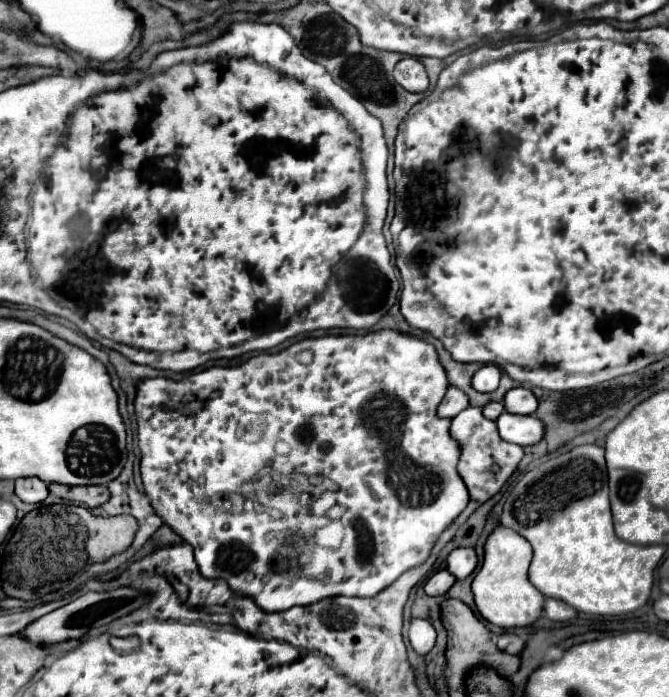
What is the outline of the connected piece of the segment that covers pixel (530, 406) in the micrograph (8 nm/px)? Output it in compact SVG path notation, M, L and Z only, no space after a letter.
M517 386L517 388L511 388L505 394L503 406L511 414L533 414L535 408L537 408L537 400L535 400L535 394L529 388Z

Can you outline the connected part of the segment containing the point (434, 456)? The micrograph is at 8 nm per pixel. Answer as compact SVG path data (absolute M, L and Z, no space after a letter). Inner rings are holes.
M381 330L381 332L373 332L369 336L307 338L307 340L291 344L289 348L285 348L279 354L261 354L261 356L247 360L241 366L235 366L235 368L213 366L205 372L191 374L181 382L173 382L167 378L145 380L137 386L137 396L135 396L138 444L141 454L143 454L143 458L141 458L143 486L145 486L147 496L151 498L153 508L159 512L163 522L169 524L185 542L189 542L193 546L195 562L197 562L201 574L207 578L225 578L235 592L251 596L259 608L265 608L265 612L283 612L291 606L313 604L315 600L323 600L327 596L337 596L337 594L375 596L377 592L387 588L387 584L397 580L407 568L419 566L429 556L429 552L433 548L433 540L437 540L439 532L443 532L443 528L447 528L447 524L451 524L451 520L455 520L455 516L459 516L459 512L463 512L463 506L467 506L467 500L469 500L467 488L465 488L463 480L459 480L459 474L457 474L459 444L455 444L455 440L451 440L451 434L449 434L451 422L437 416L437 406L443 400L445 390L447 390L447 378L443 374L443 366L437 362L435 348L425 340L419 340L409 334L399 334L393 330ZM303 350L309 350L313 354L311 364L301 364L297 360L297 354ZM279 440L283 440L283 456L277 452ZM249 442L251 442L251 468L247 464L247 444ZM265 468L267 468L267 472L271 470L271 474L281 472L283 476L289 478L287 486L279 484L279 488L273 494L269 492L269 498L267 498L269 500L267 506L271 508L269 512L255 512L253 506L251 506L251 512L247 506L243 508L243 512L237 512L233 508L233 504L223 504L221 508L215 508L213 504L201 504L201 500L211 498L211 496L229 498L231 494L239 494L241 486L251 482L253 478L257 478ZM419 468L423 468L423 472L427 472L429 484L411 484L411 476L415 476L415 472L419 472ZM327 510L339 510L339 516L331 518ZM271 512L281 512L281 518L273 518ZM307 514L309 516L313 514L315 518L327 518L327 546L315 538L303 540L303 542L297 542L295 538L285 538L285 534L289 534L289 530L291 530L291 524L297 524L299 518L305 518Z

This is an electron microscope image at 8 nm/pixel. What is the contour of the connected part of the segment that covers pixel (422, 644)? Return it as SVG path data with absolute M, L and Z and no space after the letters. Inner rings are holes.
M415 618L411 620L411 626L409 626L409 644L411 648L425 656L433 646L435 646L435 628L427 622L427 620L421 620L421 618Z

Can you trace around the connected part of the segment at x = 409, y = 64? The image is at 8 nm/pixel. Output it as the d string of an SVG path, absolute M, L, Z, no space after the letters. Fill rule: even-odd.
M403 58L393 72L395 80L409 92L425 92L429 88L429 78L425 66L417 58Z

